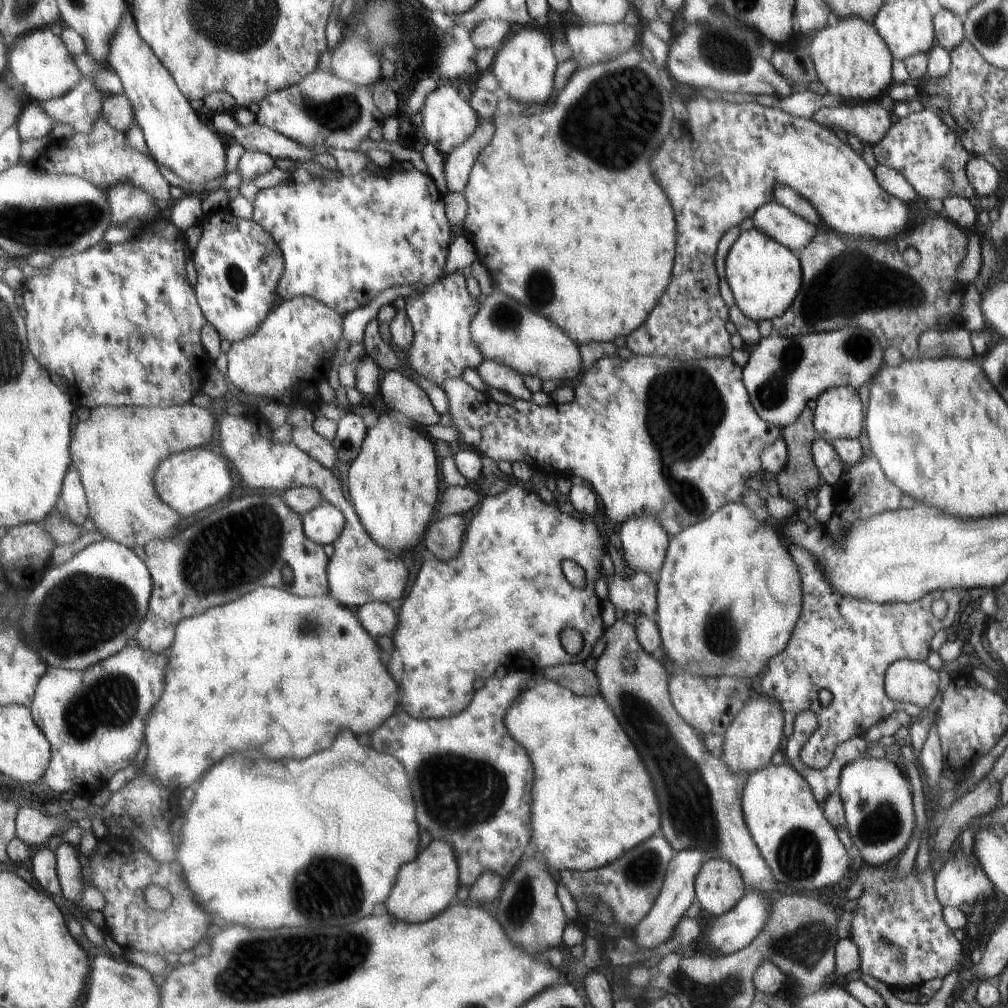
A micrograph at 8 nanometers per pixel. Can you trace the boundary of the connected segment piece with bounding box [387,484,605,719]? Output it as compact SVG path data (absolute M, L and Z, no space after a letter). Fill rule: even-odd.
M517 484L516 487L511 485L502 494L493 497L485 496L481 500L481 508L478 508L478 512L476 512L476 515L470 522L470 526L468 526L468 530L466 530L466 536L464 536L464 542L459 552L458 558L453 558L451 561L440 561L433 557L430 560L426 560L426 564L422 564L422 570L420 570L416 582L412 584L412 590L406 596L400 612L397 614L397 627L391 636L394 643L394 651L387 660L389 673L390 676L394 677L394 680L398 681L398 686L402 688L401 706L404 706L404 708L401 710L406 711L415 719L445 719L460 715L461 712L466 711L475 693L472 692L472 682L476 678L482 678L485 681L488 678L493 678L494 674L496 674L496 672L490 672L492 658L494 658L494 662L502 664L510 654L522 654L524 659L532 660L529 668L533 671L555 667L559 664L584 663L586 658L591 656L592 648L596 646L600 636L605 634L604 626L596 626L596 618L600 618L600 608L598 608L600 606L600 598L594 592L594 580L599 577L600 562L604 555L602 552L602 540L600 540L600 536L596 532L596 525L592 526L592 522L580 522L580 519L574 520L572 515L568 516L564 512L556 512L556 506L550 506L550 504L542 502L540 495L536 494L536 490L526 490L524 492L524 488L519 487ZM564 558L574 560L584 570L586 580L584 588L574 588L574 586L568 584L568 580L564 578L562 568L560 568ZM562 628L576 628L582 634L584 644L582 644L582 650L576 656L570 656L562 648L562 644L560 644Z

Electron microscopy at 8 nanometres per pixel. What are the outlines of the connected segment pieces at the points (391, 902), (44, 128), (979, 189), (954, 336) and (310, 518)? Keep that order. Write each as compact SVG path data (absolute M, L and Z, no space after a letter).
M432 840L416 859L402 866L397 882L386 899L386 908L398 920L425 923L430 918L440 915L446 907L450 907L458 890L458 877L460 869L453 848L446 842Z
M33 101L24 108L18 125L23 142L28 142L28 140L52 135L52 129L56 124L43 106L39 102Z
M973 155L968 162L968 179L973 185L976 193L976 200L985 196L992 196L998 192L1000 180L998 179L998 171L993 165L990 165L984 158Z
M954 328L948 331L930 329L920 336L920 348L916 358L941 359L952 357L968 360L973 356L971 332L966 328Z
M322 501L301 516L305 535L316 544L334 544L345 528L345 516L341 509Z

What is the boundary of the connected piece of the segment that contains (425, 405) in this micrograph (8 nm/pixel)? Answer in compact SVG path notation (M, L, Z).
M383 371L379 392L390 412L396 412L418 426L438 424L436 413L426 392L410 377L398 371Z

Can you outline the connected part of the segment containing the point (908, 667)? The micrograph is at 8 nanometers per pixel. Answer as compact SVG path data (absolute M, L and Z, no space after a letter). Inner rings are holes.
M902 659L893 663L885 675L885 691L895 701L928 708L938 694L940 678L926 661Z

